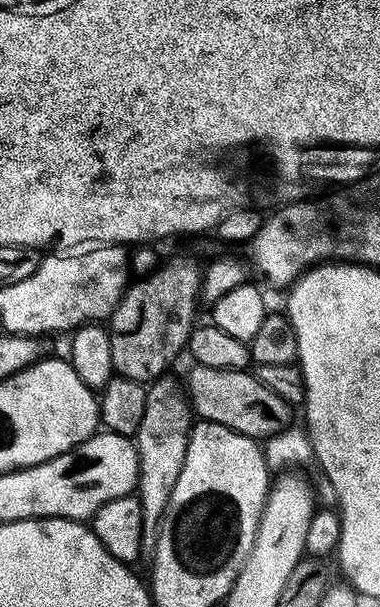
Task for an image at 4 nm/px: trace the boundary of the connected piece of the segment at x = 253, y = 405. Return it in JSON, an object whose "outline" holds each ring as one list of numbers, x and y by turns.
{"outline":[[193,364,191,368,187,379,184,379,184,389,191,408,199,420,224,425,242,436,248,436,250,439,259,441,264,441,276,433,282,432,284,428,291,426,290,412,292,412,292,406,280,397,278,393,274,393,272,389,266,387,255,378,251,372,247,370,210,369,208,366,200,366,198,364]]}

